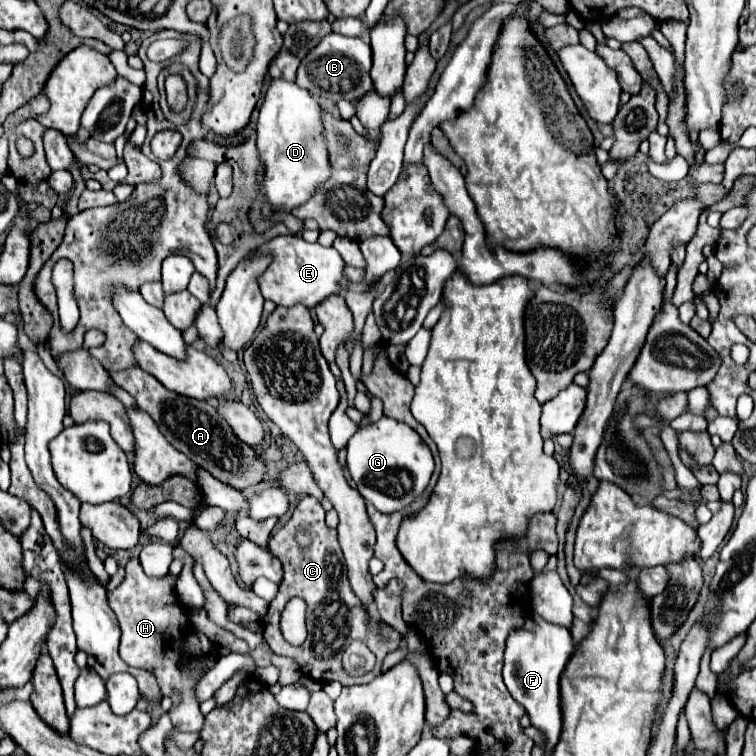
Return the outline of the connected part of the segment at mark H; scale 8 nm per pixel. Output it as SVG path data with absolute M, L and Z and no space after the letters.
M132 558L126 564L124 582L116 590L108 592L108 604L114 610L122 628L120 640L122 660L134 668L154 668L160 688L166 696L176 688L182 694L182 702L178 704L178 708L170 712L174 728L180 732L200 732L204 716L194 698L194 684L198 680L182 676L182 668L192 662L192 658L186 652L182 652L184 636L192 630L192 626L188 612L178 602L174 584L176 582L170 576L148 578L140 568L138 558Z

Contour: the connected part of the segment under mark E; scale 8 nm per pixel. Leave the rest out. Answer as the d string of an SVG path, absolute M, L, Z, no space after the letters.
M276 236L264 246L256 248L256 256L272 256L270 266L258 278L262 296L272 300L278 306L294 306L304 304L314 308L318 302L328 298L330 294L338 294L342 288L348 288L348 280L342 276L344 260L334 248L324 248L318 242L310 244L300 236Z

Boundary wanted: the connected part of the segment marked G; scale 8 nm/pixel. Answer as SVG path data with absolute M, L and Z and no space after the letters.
M382 416L376 424L362 426L348 440L346 448L348 448L348 464L346 466L358 486L358 492L364 496L364 500L372 502L376 506L376 510L382 514L394 514L394 512L400 512L406 506L410 506L418 496L422 496L422 492L426 490L430 476L434 472L434 458L430 454L430 448L422 442L422 438L404 422L398 422L398 420L392 420L386 416Z

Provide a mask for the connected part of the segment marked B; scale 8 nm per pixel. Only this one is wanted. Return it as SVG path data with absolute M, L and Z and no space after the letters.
M330 32L318 42L318 48L306 56L296 72L296 84L306 88L310 94L326 100L338 100L346 98L350 102L362 98L368 90L372 90L372 80L370 80L370 66L372 66L372 52L370 44L364 42L362 38L350 38L342 36L336 32Z

